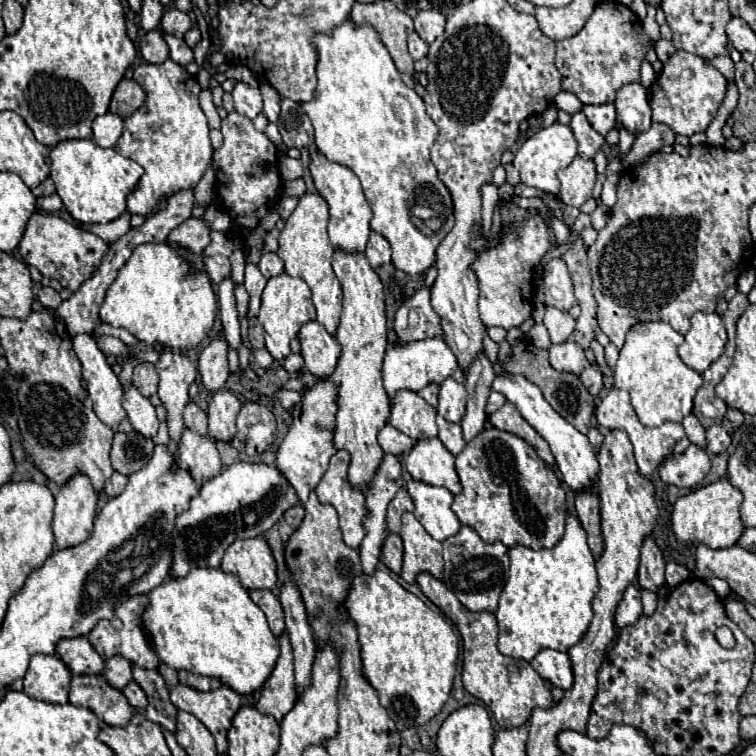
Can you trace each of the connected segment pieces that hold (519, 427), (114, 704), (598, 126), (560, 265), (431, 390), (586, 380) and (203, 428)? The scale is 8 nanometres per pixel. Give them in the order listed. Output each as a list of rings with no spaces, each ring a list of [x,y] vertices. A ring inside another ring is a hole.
[[[506,402],[498,412],[494,412],[492,416],[488,416],[488,422],[498,428],[498,430],[504,430],[504,432],[510,432],[510,434],[516,434],[520,436],[522,440],[526,440],[530,446],[534,446],[534,450],[538,452],[538,456],[546,462],[546,466],[554,468],[554,456],[546,444],[546,440],[520,416],[520,412],[516,410],[514,404]]]
[[[72,676],[72,684],[70,684],[70,694],[68,694],[70,704],[74,706],[82,706],[92,710],[102,722],[106,722],[108,726],[126,726],[126,722],[130,722],[132,714],[136,712],[128,702],[126,696],[122,694],[122,690],[112,688],[102,676]]]
[[[602,104],[602,106],[584,106],[582,112],[586,114],[588,122],[598,134],[606,134],[608,130],[614,128],[616,124],[616,110],[612,104]]]
[[[552,258],[544,268],[544,296],[546,306],[554,306],[562,312],[568,312],[576,304],[572,278],[562,258]]]
[[[430,384],[430,386],[424,386],[418,394],[428,402],[428,404],[432,404],[432,406],[436,406],[438,404],[438,390],[440,390],[440,386],[438,384]]]
[[[590,366],[586,368],[582,374],[580,374],[580,380],[582,384],[586,386],[586,390],[594,396],[598,396],[598,392],[602,390],[602,372],[596,368],[596,366]]]
[[[190,402],[184,410],[184,426],[188,430],[194,430],[198,434],[208,434],[208,420],[206,420],[206,414],[194,404]]]

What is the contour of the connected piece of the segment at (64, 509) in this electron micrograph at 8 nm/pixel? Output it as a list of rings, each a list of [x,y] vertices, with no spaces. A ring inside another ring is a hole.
[[[76,474],[56,492],[52,532],[58,548],[70,548],[86,542],[92,534],[98,494],[84,474]]]

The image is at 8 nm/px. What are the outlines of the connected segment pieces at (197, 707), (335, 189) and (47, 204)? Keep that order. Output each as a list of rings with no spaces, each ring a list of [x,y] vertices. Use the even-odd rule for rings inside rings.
[[[178,684],[170,690],[170,700],[178,710],[194,714],[216,738],[218,754],[224,754],[228,748],[226,732],[232,724],[234,714],[242,706],[240,694],[228,686],[220,686],[212,692],[198,692],[190,686]]]
[[[316,152],[312,156],[310,162],[310,172],[316,184],[316,190],[320,192],[320,196],[328,202],[330,206],[330,224],[328,224],[328,234],[330,234],[330,242],[334,246],[334,250],[344,250],[348,254],[352,252],[364,252],[368,236],[370,236],[370,218],[372,218],[372,210],[364,198],[360,180],[356,178],[356,174],[342,166],[342,164],[334,164],[330,160],[326,160],[320,152]]]
[[[58,194],[42,196],[42,198],[38,198],[38,208],[46,210],[46,212],[58,212],[62,208],[62,200]]]

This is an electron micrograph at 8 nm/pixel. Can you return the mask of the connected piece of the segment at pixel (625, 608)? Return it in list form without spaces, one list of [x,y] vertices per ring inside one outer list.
[[[628,586],[624,592],[624,598],[620,600],[616,608],[616,626],[624,628],[628,624],[634,624],[642,616],[642,604],[640,604],[640,588]]]

